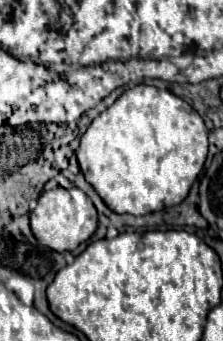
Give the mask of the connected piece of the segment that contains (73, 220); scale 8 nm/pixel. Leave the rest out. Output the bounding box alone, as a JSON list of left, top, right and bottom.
[30,186,98,252]

